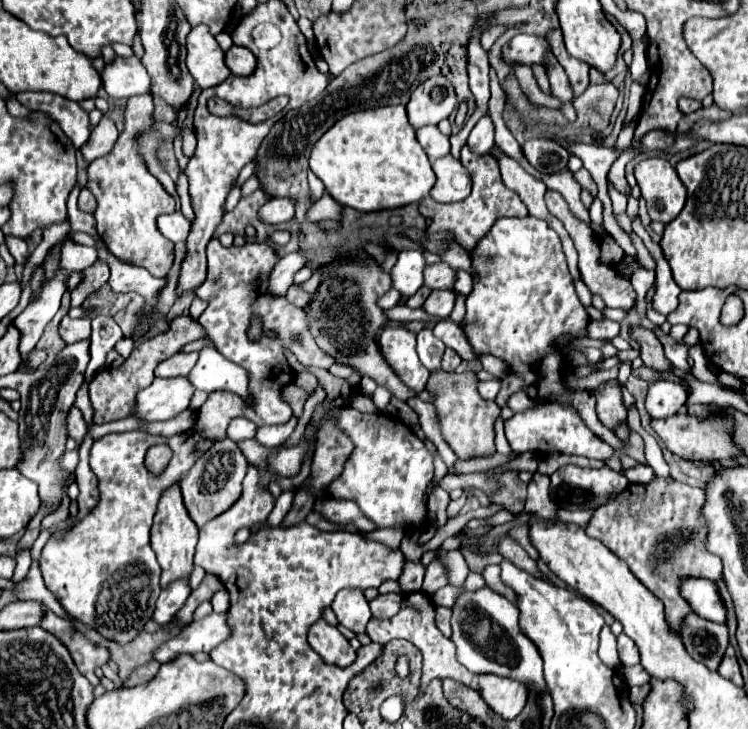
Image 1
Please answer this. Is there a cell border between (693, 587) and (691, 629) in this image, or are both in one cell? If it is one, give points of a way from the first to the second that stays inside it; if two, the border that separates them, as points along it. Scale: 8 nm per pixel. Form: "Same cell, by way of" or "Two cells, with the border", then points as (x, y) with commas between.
Two cells, with the border (693, 611), (702, 618), (707, 618), (712, 622), (717, 622), (718, 624), (726, 625)

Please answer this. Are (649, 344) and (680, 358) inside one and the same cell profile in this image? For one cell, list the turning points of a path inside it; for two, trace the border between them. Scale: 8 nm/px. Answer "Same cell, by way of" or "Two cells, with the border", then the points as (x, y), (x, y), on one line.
Two cells, with the border (654, 332), (655, 335), (658, 337), (658, 340), (660, 340), (662, 346), (664, 347), (664, 353), (666, 358), (670, 360), (673, 366)

